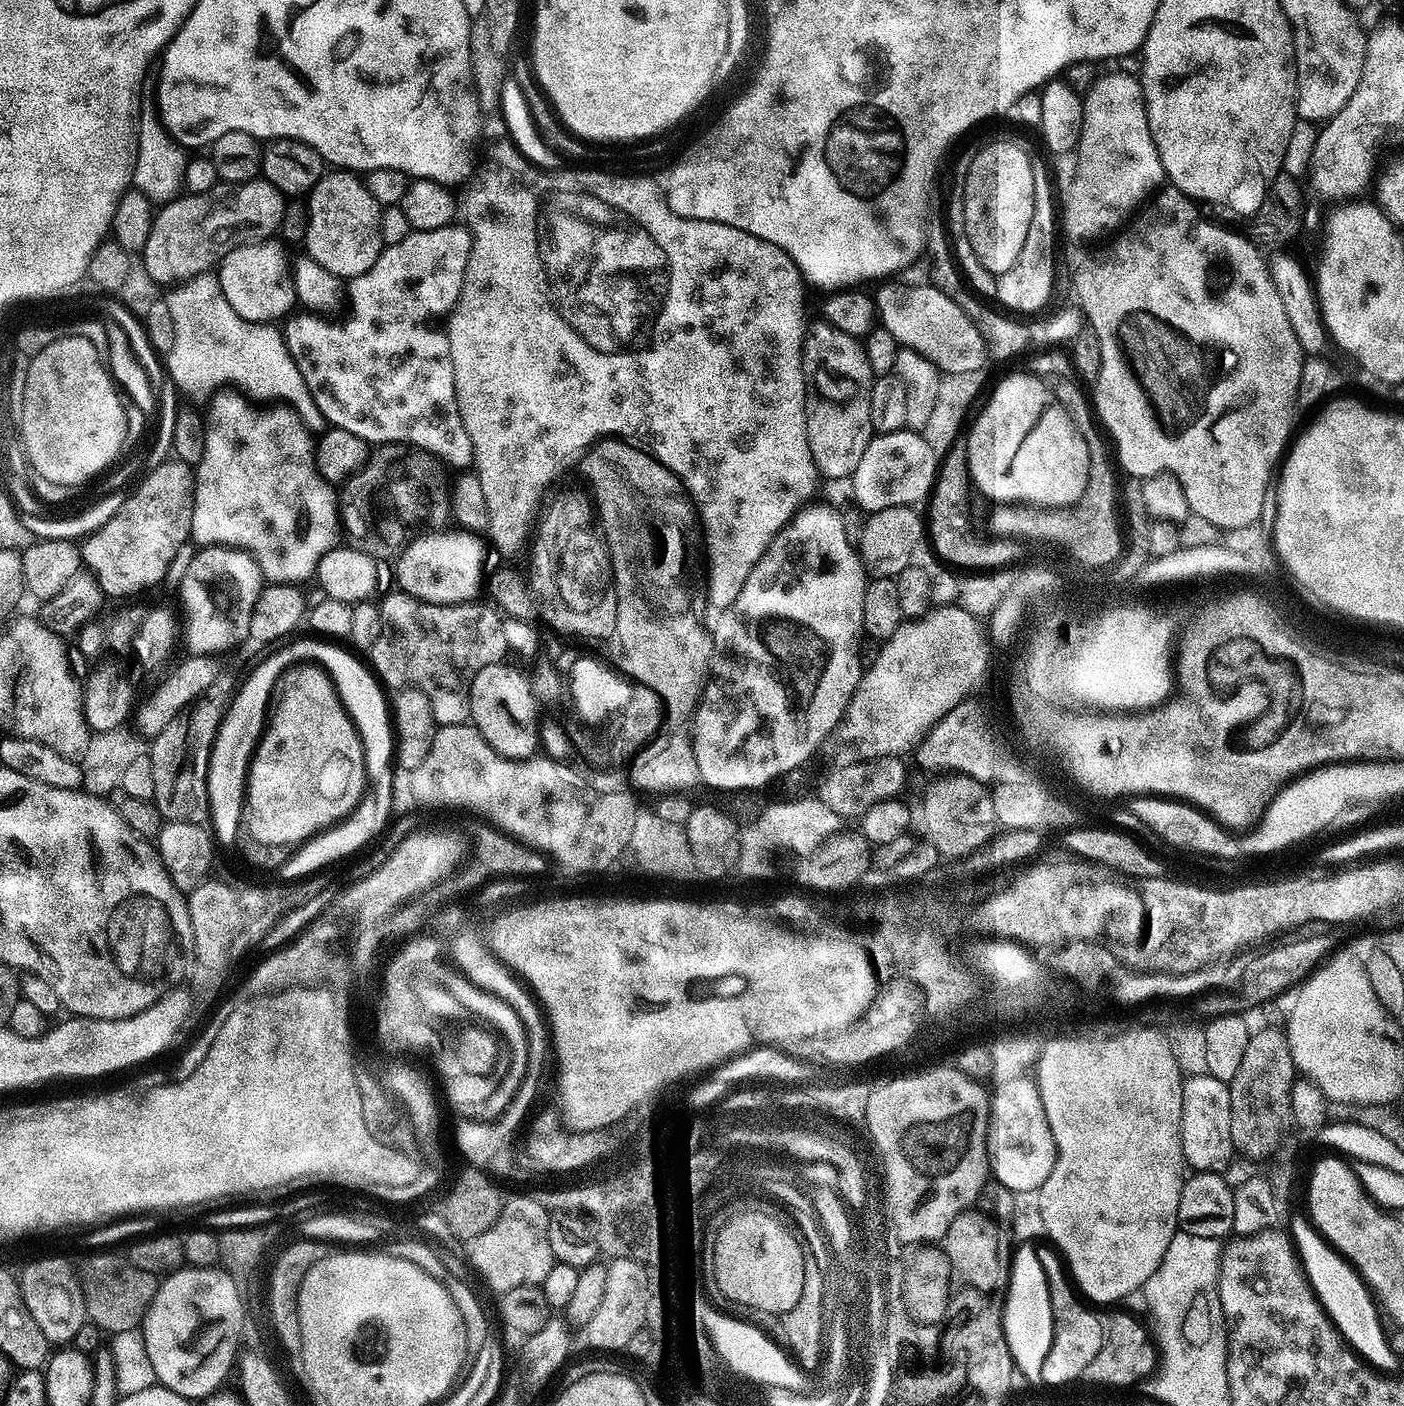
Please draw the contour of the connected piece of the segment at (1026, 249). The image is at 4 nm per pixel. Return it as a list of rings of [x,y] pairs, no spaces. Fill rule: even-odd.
[[[1039,158],[1032,161],[1034,174],[1034,194],[1036,195],[1036,214],[1030,222],[1030,230],[1026,234],[1026,242],[1018,253],[1020,264],[1014,262],[1010,270],[999,273],[996,280],[996,296],[1014,312],[1040,312],[1048,304],[1052,296],[1052,287],[1056,284],[1056,248],[1052,243],[1056,236],[1052,233],[1051,224],[1057,223],[1058,216],[1052,213],[1052,184],[1048,181],[1048,172]]]

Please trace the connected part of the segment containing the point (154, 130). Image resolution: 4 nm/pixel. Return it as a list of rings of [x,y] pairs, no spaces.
[[[153,66],[143,78],[140,92],[140,118],[136,133],[136,162],[133,176],[133,187],[146,194],[153,204],[165,204],[181,193],[184,183],[185,166],[188,154],[171,135],[160,120],[159,108],[156,105],[157,82],[160,81],[160,69]]]

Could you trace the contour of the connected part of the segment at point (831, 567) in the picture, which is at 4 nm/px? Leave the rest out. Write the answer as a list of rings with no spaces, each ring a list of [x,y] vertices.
[[[809,503],[801,507],[784,529],[768,543],[764,553],[758,558],[756,565],[746,578],[738,598],[728,608],[719,609],[716,625],[711,625],[711,638],[717,653],[729,656],[732,660],[713,659],[706,683],[697,703],[694,715],[690,720],[690,737],[694,758],[698,762],[701,781],[712,788],[728,788],[727,790],[760,790],[763,784],[800,768],[812,755],[817,755],[826,737],[836,728],[843,718],[846,706],[860,684],[862,663],[860,664],[860,640],[864,631],[862,622],[862,598],[866,594],[868,580],[864,565],[860,562],[859,551],[847,541],[842,526],[840,512],[832,509],[828,504]]]

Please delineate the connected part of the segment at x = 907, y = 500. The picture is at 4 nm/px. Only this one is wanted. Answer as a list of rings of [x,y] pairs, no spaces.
[[[901,430],[899,432],[882,432],[873,435],[866,446],[866,454],[862,454],[862,462],[858,462],[852,471],[850,485],[857,508],[871,514],[878,510],[886,510],[890,506],[920,506],[932,494],[932,484],[936,481],[938,452],[920,437],[919,431]]]

